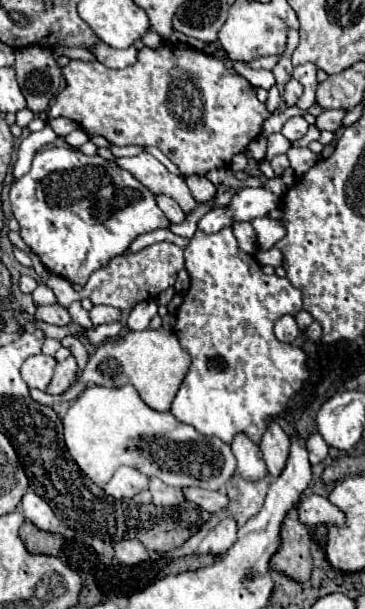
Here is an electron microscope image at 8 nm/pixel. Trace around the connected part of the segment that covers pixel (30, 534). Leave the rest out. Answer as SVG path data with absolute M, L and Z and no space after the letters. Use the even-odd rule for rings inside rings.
M25 521L19 529L19 537L23 539L25 547L31 553L47 553L47 555L57 555L63 545L63 537L57 533L47 533L37 529L31 521Z

